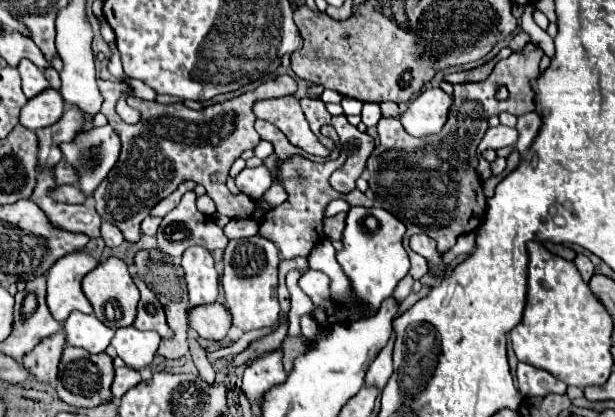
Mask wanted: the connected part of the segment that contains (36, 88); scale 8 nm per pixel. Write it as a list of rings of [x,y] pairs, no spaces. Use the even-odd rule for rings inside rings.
[[[22,59],[16,69],[18,69],[20,77],[22,77],[22,91],[24,91],[24,95],[28,99],[32,99],[34,95],[38,95],[40,91],[44,91],[44,89],[50,87],[48,81],[46,81],[46,77],[42,75],[42,71],[32,61]]]

